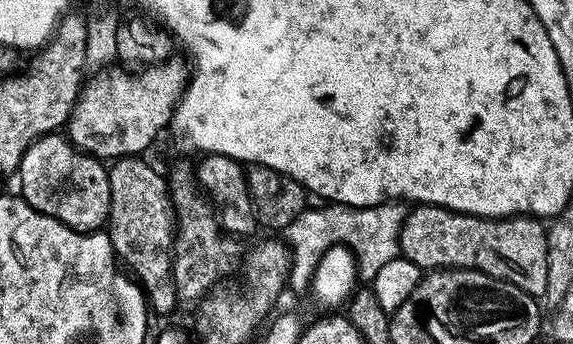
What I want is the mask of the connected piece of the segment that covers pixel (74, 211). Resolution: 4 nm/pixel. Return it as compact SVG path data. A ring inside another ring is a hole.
M59 133L43 135L36 143L29 145L17 172L20 187L18 190L21 192L22 199L30 207L53 219L61 220L66 227L71 227L74 231L90 233L100 230L108 222L111 214L108 168L98 158L92 157L74 146L70 138L63 136L62 139L61 136L62 134Z

